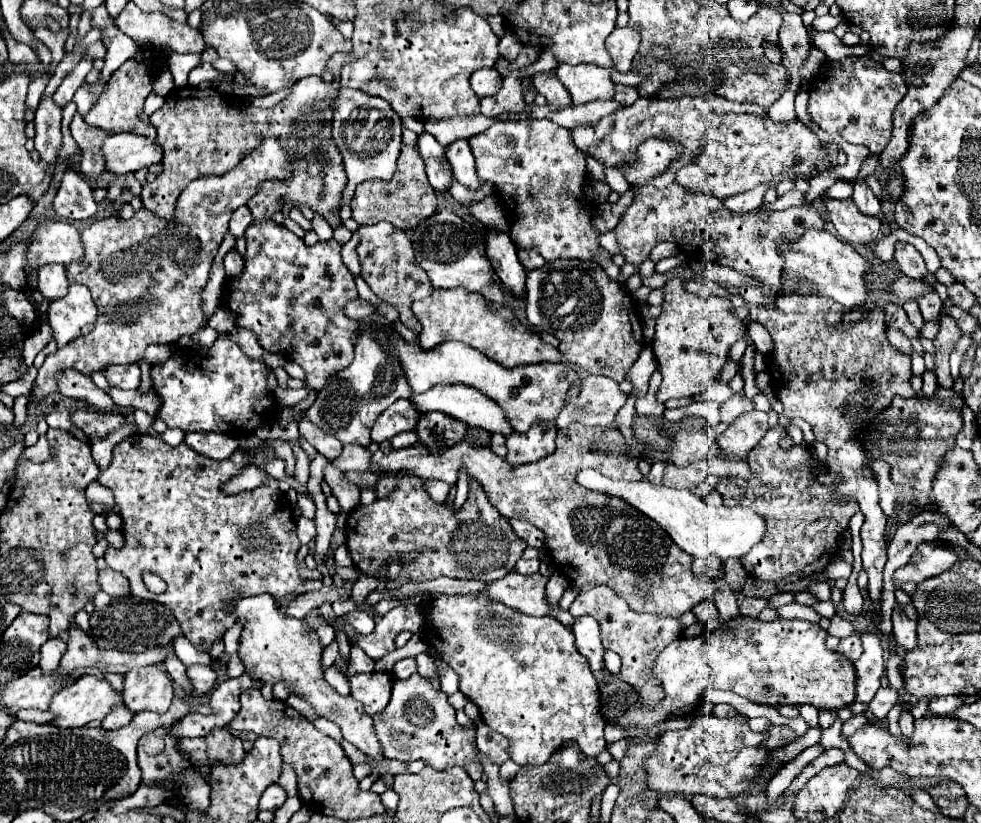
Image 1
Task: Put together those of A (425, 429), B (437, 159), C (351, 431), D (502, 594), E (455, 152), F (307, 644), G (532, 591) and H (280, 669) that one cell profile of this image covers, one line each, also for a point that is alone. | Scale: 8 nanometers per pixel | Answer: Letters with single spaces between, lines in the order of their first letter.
A
B
C
D G
E
F H

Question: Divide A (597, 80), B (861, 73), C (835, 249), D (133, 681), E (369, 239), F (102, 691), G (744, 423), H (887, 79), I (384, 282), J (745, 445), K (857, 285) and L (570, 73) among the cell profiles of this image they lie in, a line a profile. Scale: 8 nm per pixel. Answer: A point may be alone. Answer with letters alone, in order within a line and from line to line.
A L
B H
C K
D
E I
F
G J

